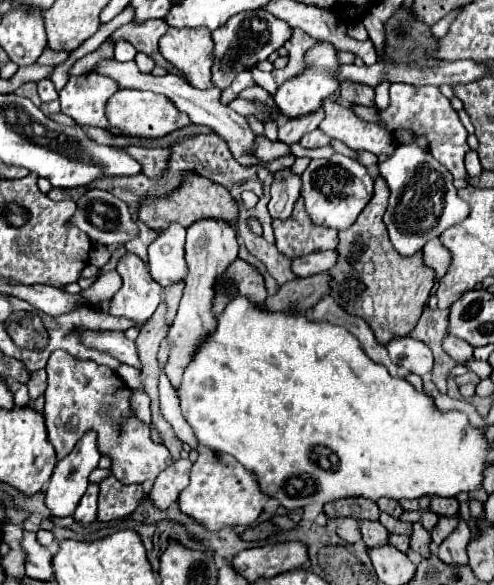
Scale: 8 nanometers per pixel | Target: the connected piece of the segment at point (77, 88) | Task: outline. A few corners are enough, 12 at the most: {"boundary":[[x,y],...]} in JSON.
{"boundary":[[97,73],[69,77],[61,113],[81,125],[113,129],[105,101],[119,85]]}

